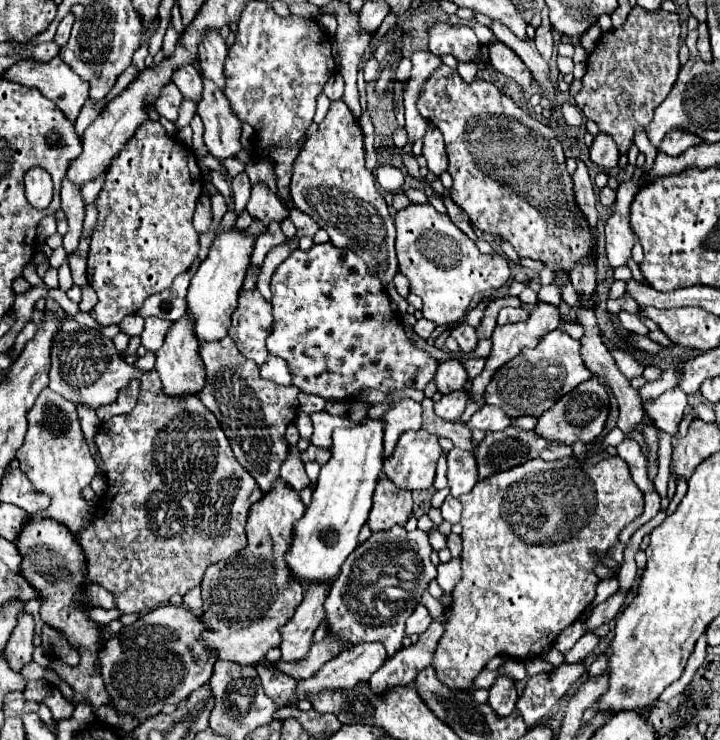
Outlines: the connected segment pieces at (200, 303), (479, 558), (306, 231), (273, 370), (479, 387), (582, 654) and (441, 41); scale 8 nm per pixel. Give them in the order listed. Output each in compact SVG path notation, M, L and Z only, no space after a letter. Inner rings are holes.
M225 227L215 237L207 259L199 265L195 277L191 279L187 289L187 315L193 317L193 331L199 341L221 341L227 335L231 315L237 309L241 279L245 279L245 267L249 265L253 243L255 239L243 235L237 227Z
M601 453L595 461L593 461L593 457L585 459L585 461L575 459L575 457L567 457L567 459L557 459L553 463L545 463L543 459L531 459L529 463L523 463L521 467L513 467L509 471L503 471L501 475L493 475L493 479L485 479L485 483L477 483L469 493L461 495L459 501L463 505L463 517L461 517L461 525L463 525L463 533L461 533L461 537L463 537L463 553L461 553L463 579L453 589L451 605L445 609L445 613L447 613L445 615L445 631L439 639L433 667L437 671L437 677L443 683L449 683L449 687L459 687L459 689L469 691L473 679L477 677L477 673L485 667L485 663L491 657L509 655L509 657L515 657L521 661L537 657L545 647L553 645L553 641L561 629L569 627L585 611L585 607L595 599L595 587L599 583L599 577L595 575L595 567L605 565L605 567L617 571L617 561L609 555L609 549L619 543L619 533L625 529L625 525L643 513L643 493L633 483L627 461L623 461L619 455Z
M297 207L289 209L289 219L291 219L293 225L297 227L297 237L303 237L303 235L313 237L313 235L317 233L317 229L319 229L319 225L317 225L309 215L305 215L303 211L299 211Z
M269 357L269 363L263 363L261 365L261 373L259 373L263 379L273 379L273 383L291 383L291 369L287 365L285 359L281 357Z
M537 301L535 309L529 311L529 319L527 321L521 321L521 323L513 323L513 325L501 325L501 327L495 327L493 331L493 349L491 349L491 355L489 355L489 361L485 363L485 369L481 371L479 377L473 379L473 399L477 401L477 405L481 407L485 401L483 401L483 391L485 387L489 385L489 379L493 377L493 373L497 371L497 367L501 367L503 363L507 363L509 359L513 359L515 355L519 355L521 347L535 347L539 337L557 329L561 323L561 313L559 313L559 307L555 305L549 305L549 303L543 303L543 301Z
M585 633L585 635L573 645L573 649L565 655L565 661L571 663L571 661L575 661L575 659L585 659L589 653L593 653L593 649L599 645L599 641L601 641L599 635L595 635L595 633Z
M437 23L429 31L429 51L437 57L451 53L459 61L477 61L479 47L473 29L465 25Z

